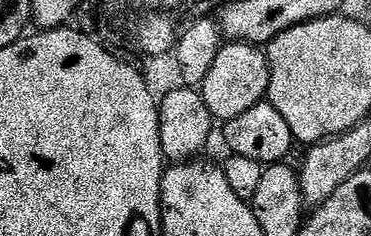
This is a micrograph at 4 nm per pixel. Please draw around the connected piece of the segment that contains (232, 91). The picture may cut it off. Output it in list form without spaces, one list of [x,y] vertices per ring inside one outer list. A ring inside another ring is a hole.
[[[225,42],[210,70],[204,71],[205,78],[199,85],[201,98],[213,113],[218,123],[224,124],[243,116],[247,108],[266,101],[269,93],[269,56],[260,46],[246,42]]]

